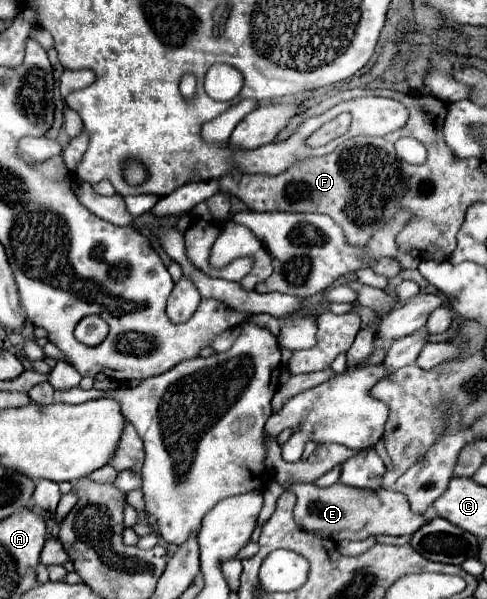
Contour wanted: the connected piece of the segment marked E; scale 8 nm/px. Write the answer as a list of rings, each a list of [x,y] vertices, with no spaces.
[[[293,483],[291,491],[297,495],[295,503],[295,521],[303,531],[317,533],[321,537],[333,541],[359,541],[369,535],[413,535],[429,517],[423,513],[413,513],[409,509],[409,501],[403,493],[395,493],[389,489],[353,489],[343,483],[335,483],[331,487],[317,487],[315,483]]]

